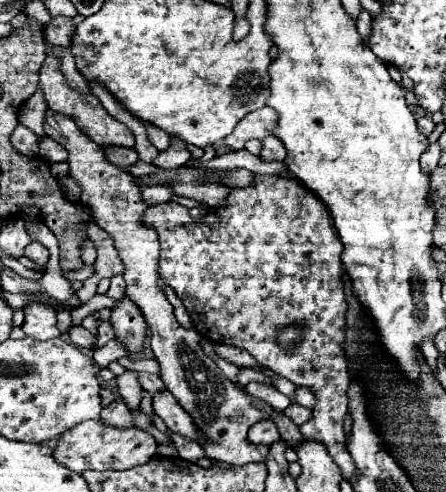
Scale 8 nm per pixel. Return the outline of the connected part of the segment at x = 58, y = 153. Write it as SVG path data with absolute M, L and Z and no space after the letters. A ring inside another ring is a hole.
M44 137L40 141L40 157L46 159L48 163L58 163L58 161L68 161L68 151L58 145L54 139Z

